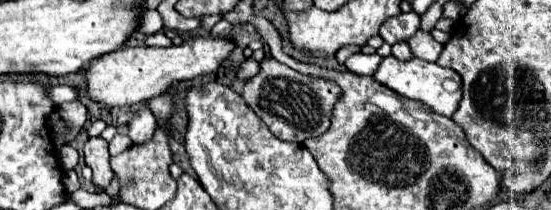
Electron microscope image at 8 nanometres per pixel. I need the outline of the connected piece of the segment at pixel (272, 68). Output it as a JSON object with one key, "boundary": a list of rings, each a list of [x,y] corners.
{"boundary":[[[263,59],[259,73],[243,85],[241,97],[265,121],[277,139],[303,143],[305,139],[327,131],[331,109],[339,97],[339,91],[341,89],[333,81],[301,75],[277,59]]]}

